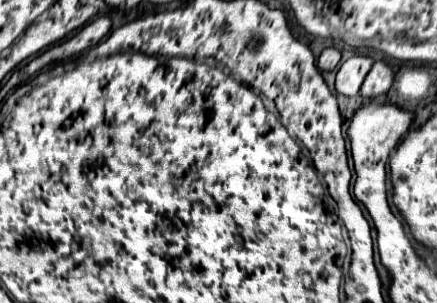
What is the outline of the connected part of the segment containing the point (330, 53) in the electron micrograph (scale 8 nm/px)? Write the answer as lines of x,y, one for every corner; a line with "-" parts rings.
324,48
318,58
318,68
320,70
334,70
338,62
340,62
340,52
336,48

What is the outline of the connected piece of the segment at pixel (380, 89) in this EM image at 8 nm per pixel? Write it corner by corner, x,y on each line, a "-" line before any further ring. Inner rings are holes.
374,62
372,70
368,72
362,88
360,88
360,94
364,98
374,98
374,96
380,96
384,92
388,92
388,88
392,86
394,82
394,74
392,70
384,64
384,62

